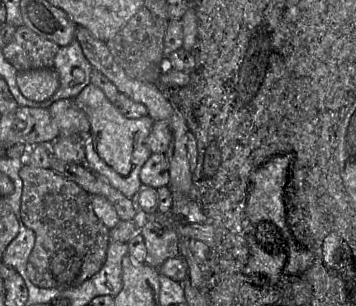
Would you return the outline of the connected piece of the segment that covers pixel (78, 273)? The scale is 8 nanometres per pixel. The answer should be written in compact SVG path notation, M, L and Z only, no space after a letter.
M24 164L19 171L23 183L21 217L35 234L35 245L27 262L27 275L39 288L72 290L97 274L105 263L110 229L94 213L90 194L76 183L65 179L52 169Z

